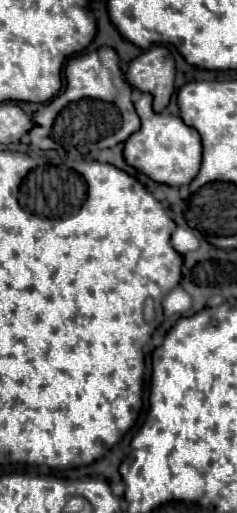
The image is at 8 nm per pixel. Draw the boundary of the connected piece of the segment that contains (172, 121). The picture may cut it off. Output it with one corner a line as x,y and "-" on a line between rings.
136,91
133,104
142,118
142,128
134,132
124,144
124,158
130,166
144,172
156,182
168,186
186,186
194,180
202,162
202,142
196,128
186,126
182,118
170,114
156,114
152,110
152,96
146,92

